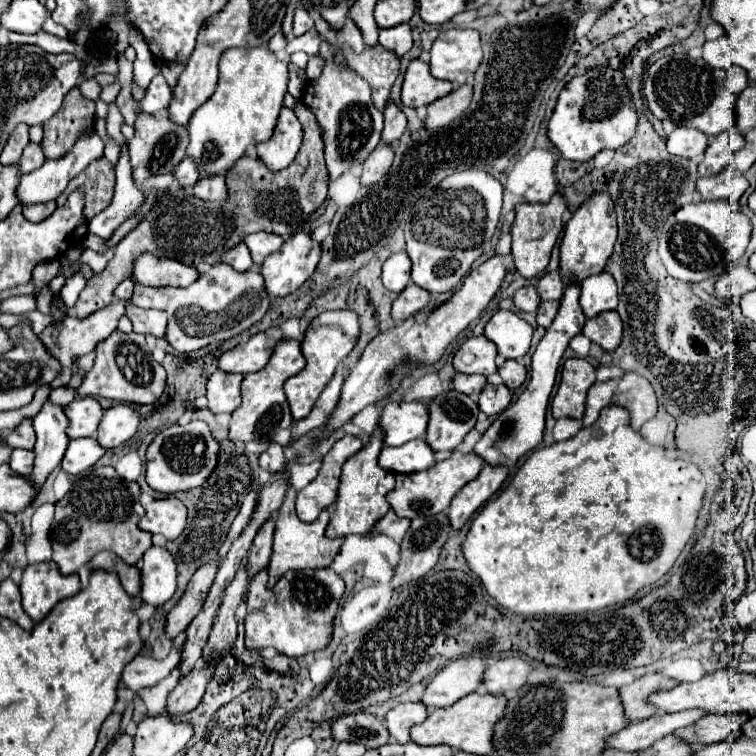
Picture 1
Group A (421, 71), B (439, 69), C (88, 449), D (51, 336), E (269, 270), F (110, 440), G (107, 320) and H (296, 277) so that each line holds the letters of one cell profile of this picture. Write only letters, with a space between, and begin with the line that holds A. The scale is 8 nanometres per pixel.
A
B
C
D G
E H
F

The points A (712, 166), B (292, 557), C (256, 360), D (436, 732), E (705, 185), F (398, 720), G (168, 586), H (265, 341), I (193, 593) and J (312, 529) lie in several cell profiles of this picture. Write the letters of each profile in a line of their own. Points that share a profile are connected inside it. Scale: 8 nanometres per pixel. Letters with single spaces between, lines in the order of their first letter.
A
B J
C H
D
E
F
G
I

